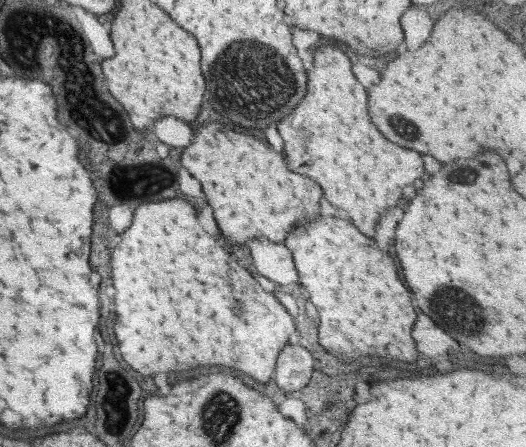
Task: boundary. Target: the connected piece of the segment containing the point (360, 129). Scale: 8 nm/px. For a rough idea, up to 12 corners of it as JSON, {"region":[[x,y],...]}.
{"region":[[338,48],[314,52],[306,98],[278,124],[364,236],[424,174],[368,116]]}

